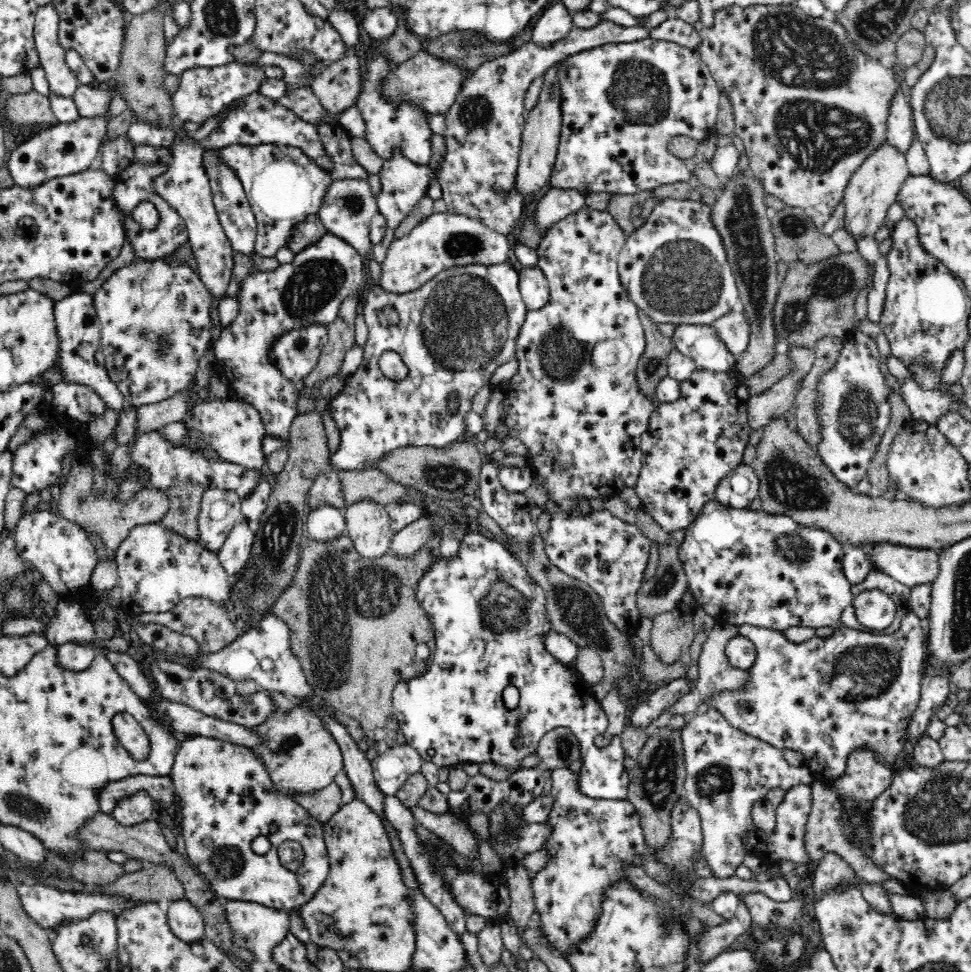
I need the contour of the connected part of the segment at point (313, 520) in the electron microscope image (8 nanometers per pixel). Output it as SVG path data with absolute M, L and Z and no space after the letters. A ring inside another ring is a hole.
M321 507L309 510L306 518L306 533L315 540L333 540L334 537L346 533L345 515L336 507Z

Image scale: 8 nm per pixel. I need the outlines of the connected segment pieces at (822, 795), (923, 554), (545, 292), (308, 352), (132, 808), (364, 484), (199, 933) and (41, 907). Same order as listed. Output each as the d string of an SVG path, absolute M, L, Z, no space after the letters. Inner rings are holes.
M815 783L811 787L812 808L807 822L807 852L810 853L812 862L820 860L827 852L834 852L840 855L848 864L855 865L856 874L860 879L871 883L888 882L892 876L884 874L877 866L873 866L869 860L861 856L861 852L853 847L853 844L846 842L846 837L841 830L841 812L842 806L840 797L825 785Z
M890 543L860 546L874 568L906 586L932 583L938 574L939 555L932 549Z
M538 266L520 270L519 288L529 311L544 308L550 300L548 280Z
M312 324L300 330L288 330L270 346L269 360L282 376L302 389L303 380L313 372L328 342L325 324Z
M138 791L129 797L121 798L111 815L120 826L134 827L154 817L152 805L152 797L146 795L146 791Z
M379 468L337 473L346 508L357 500L376 500L380 505L386 506L409 499L407 490L410 487L394 482Z
M188 899L174 900L168 907L167 919L171 931L184 941L199 941L204 936L203 916Z
M24 883L18 884L19 899L22 903L22 907L28 916L42 928L53 927L59 923L62 919L68 917L88 917L90 913L96 909L108 909L108 911L114 912L115 916L120 916L125 909L128 909L138 901L130 901L116 897L116 895L108 895L108 893L86 893L64 891L54 887L42 885L40 883Z

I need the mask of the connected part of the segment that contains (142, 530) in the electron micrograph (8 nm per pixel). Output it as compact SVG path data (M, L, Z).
M160 522L132 528L128 538L120 543L114 555L118 568L118 585L122 593L122 615L168 612L190 596L200 596L226 608L232 584L217 553L200 545L198 540L169 531Z

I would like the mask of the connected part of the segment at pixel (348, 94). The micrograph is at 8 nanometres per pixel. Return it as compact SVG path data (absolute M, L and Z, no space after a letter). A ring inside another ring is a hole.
M347 46L345 55L336 62L328 63L318 76L312 79L311 88L318 97L320 104L327 112L342 112L352 107L358 98L360 86L362 86L362 78L360 77L360 58L354 51L354 46Z

